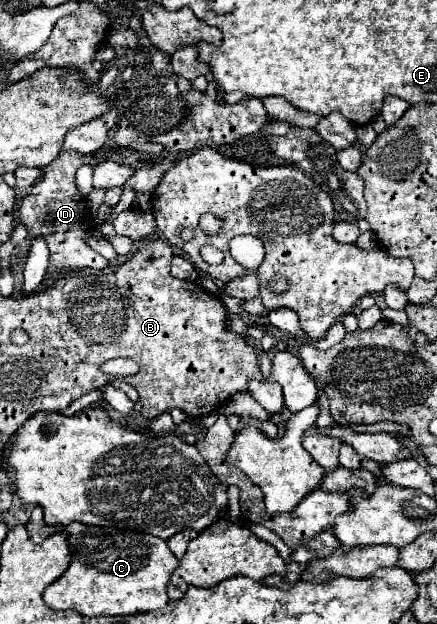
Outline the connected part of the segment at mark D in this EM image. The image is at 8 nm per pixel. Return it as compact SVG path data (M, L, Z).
M63 150L57 156L57 160L45 168L45 178L41 182L37 182L37 186L33 186L21 198L19 208L17 208L19 224L23 224L27 228L29 238L33 238L33 240L43 238L49 246L51 258L49 258L49 268L47 268L47 276L45 276L47 280L51 280L67 270L83 270L83 268L105 270L105 268L109 268L109 260L105 260L101 254L91 250L85 240L95 226L91 220L91 212L87 208L85 196L79 192L77 182L75 182L75 172L83 164L97 166L99 158L95 154L79 154L75 150Z

